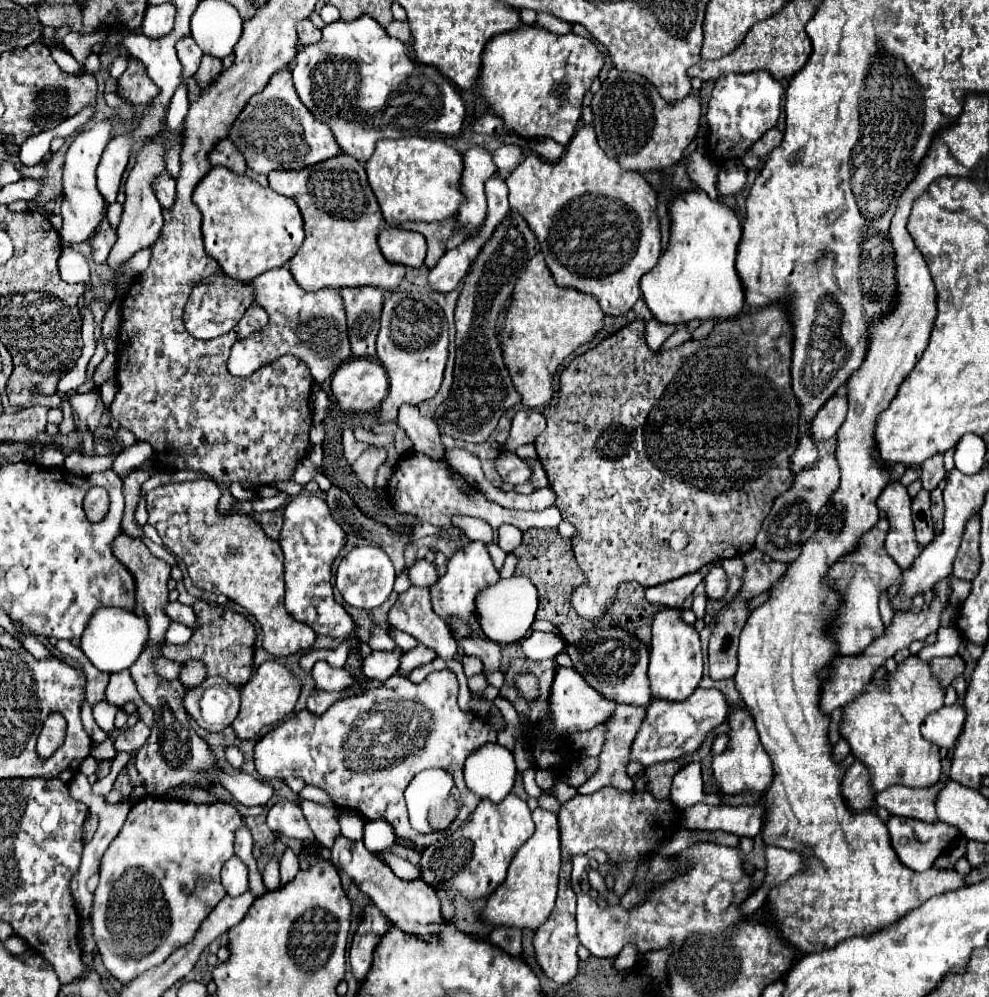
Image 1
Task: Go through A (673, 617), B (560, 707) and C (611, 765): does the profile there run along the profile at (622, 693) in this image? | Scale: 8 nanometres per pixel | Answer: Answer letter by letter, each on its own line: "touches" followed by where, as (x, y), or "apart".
A: touches (647, 672)
B: touches (593, 687)
C: touches (632, 704)

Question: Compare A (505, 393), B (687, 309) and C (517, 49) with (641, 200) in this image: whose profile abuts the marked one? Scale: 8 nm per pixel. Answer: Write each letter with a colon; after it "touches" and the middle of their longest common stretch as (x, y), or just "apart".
A: touches (528, 225)
B: touches (646, 272)
C: touches (571, 138)

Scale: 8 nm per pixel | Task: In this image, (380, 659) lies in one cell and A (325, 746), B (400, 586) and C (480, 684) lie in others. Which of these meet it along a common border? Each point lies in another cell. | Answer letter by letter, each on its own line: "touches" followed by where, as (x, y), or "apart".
A: touches (378, 680)
B: apart
C: apart

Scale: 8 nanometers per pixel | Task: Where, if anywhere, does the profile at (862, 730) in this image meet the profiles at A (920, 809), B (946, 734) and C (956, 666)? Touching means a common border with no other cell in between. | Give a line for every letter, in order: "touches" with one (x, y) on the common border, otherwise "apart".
A: touches (909, 786)
B: touches (921, 725)
C: touches (936, 675)

